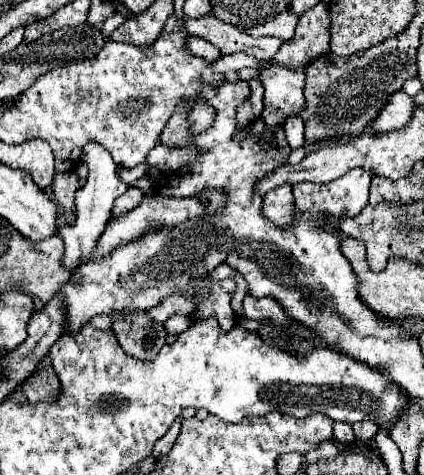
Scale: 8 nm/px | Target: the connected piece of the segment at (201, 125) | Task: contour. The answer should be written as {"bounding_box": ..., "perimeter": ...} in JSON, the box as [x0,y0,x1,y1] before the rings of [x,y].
{"bounding_box":[190,104,214,134],"perimeter":[[[194,104],[190,110],[190,122],[192,122],[192,132],[200,134],[212,126],[214,110],[206,104]]]}

